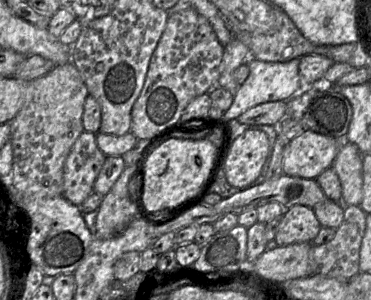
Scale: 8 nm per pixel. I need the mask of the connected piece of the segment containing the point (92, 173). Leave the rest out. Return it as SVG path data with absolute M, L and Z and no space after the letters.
M84 131L75 141L63 168L63 197L79 206L93 191L94 182L106 160L96 142L96 134Z

